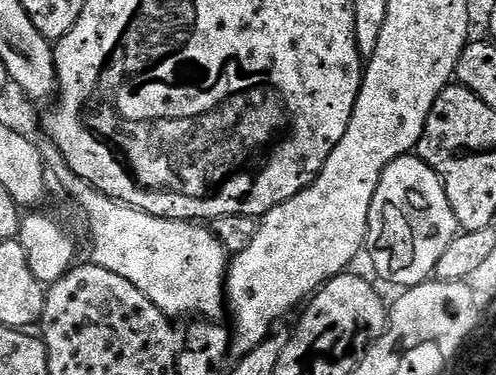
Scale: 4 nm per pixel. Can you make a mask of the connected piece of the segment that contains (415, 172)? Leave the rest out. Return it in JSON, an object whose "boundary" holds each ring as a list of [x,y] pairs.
{"boundary":[[[410,155],[395,159],[385,168],[379,179],[379,187],[375,191],[375,199],[371,199],[369,230],[365,236],[365,244],[371,253],[380,280],[401,285],[402,290],[430,280],[437,272],[439,255],[447,251],[458,232],[459,226],[451,211],[451,203],[447,199],[445,189],[441,185],[441,176],[429,164],[416,155]]]}

